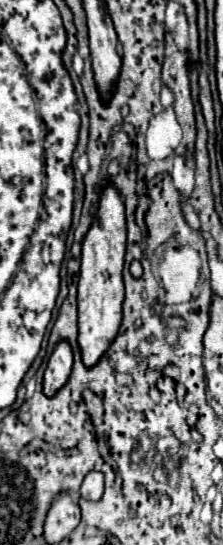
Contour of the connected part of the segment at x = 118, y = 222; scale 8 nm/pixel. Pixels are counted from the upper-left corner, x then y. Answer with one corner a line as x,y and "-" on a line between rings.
108,184
102,188
98,212
82,242
80,280
78,280
78,344
86,366
94,366
108,350
122,320
122,266
126,246
126,212
120,192

